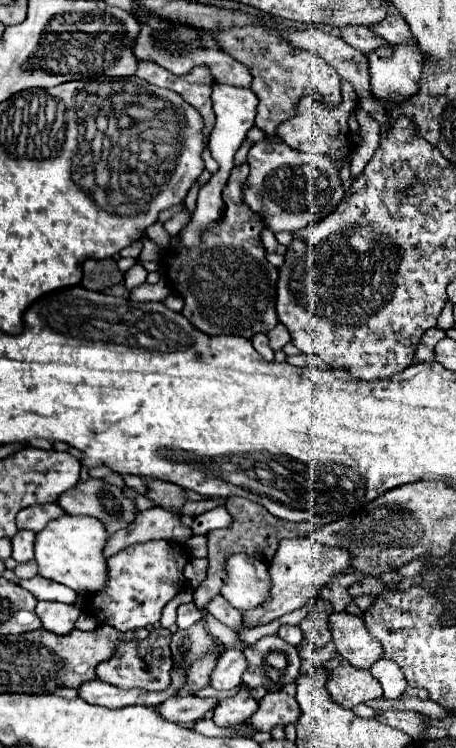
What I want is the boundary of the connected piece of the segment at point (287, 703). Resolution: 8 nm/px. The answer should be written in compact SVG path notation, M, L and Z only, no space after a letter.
M267 693L259 701L259 709L249 719L257 731L271 731L273 727L287 727L297 725L301 717L301 707L297 699L289 693Z

